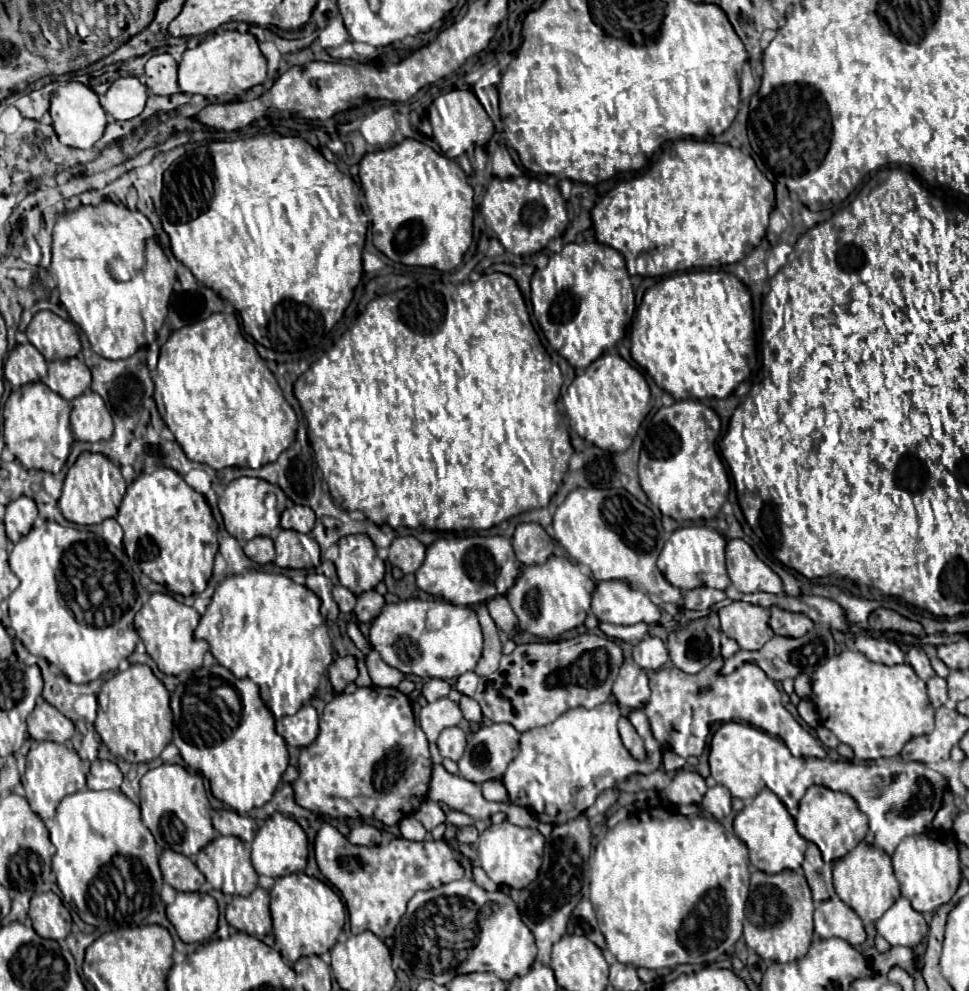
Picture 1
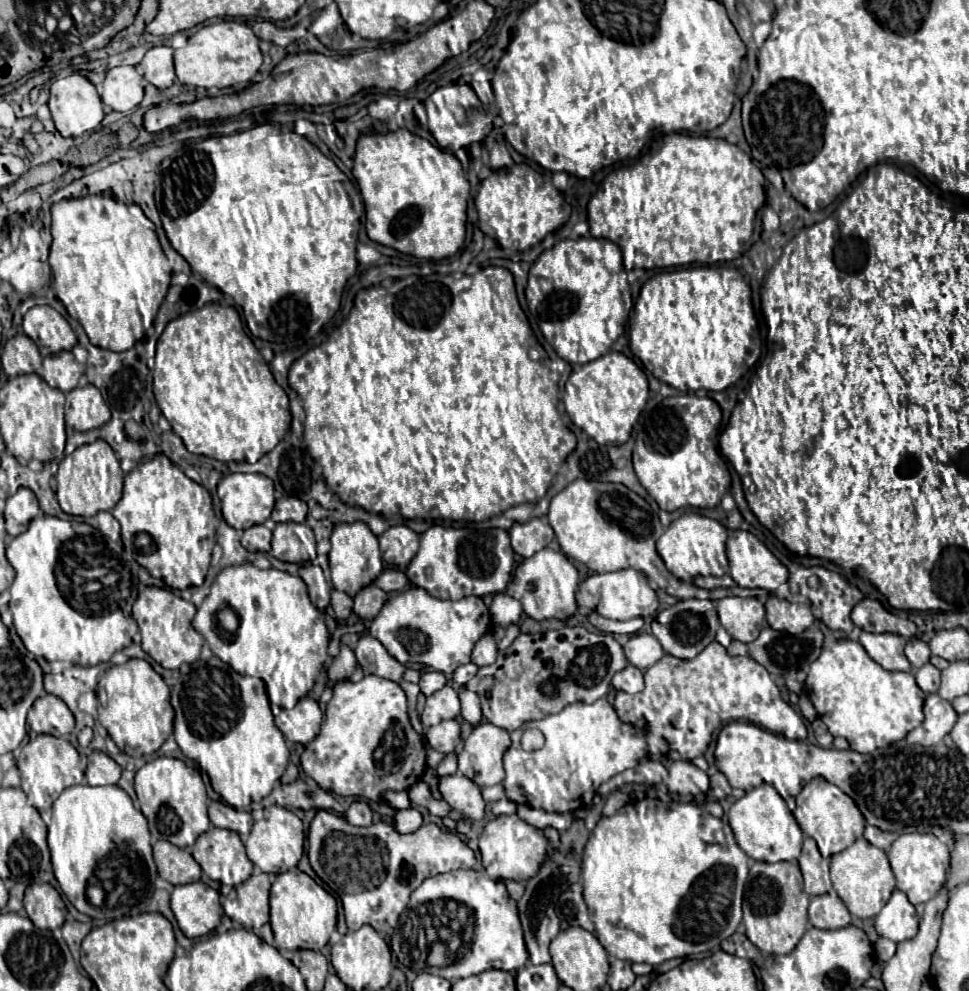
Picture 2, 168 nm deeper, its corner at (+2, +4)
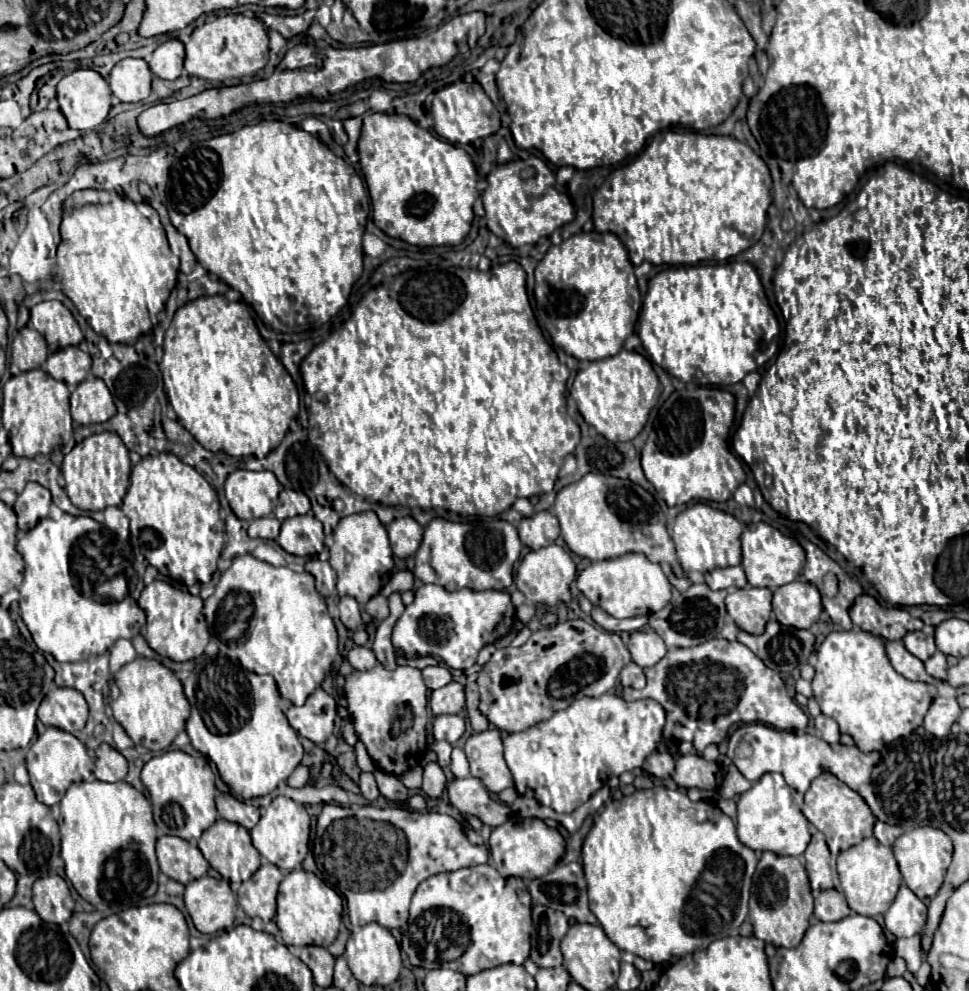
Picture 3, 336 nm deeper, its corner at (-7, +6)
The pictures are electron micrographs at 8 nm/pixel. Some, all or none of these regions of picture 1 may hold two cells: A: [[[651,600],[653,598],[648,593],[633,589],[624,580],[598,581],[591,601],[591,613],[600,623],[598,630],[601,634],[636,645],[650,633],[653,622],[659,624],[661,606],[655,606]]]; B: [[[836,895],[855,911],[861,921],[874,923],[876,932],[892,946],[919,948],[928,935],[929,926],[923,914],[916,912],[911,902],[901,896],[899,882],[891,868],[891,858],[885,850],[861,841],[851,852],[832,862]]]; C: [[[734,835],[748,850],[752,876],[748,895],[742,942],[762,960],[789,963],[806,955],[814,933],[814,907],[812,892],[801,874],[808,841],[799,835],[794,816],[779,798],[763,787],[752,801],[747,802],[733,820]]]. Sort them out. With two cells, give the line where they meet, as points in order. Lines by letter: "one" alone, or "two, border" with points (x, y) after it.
A: two, border (600, 623), (630, 625), (642, 621), (650, 626)
B: two, border (900, 895), (887, 909), (873, 922)
C: two, border (753, 870), (759, 869), (766, 873), (776, 873), (784, 869), (792, 869), (800, 872)

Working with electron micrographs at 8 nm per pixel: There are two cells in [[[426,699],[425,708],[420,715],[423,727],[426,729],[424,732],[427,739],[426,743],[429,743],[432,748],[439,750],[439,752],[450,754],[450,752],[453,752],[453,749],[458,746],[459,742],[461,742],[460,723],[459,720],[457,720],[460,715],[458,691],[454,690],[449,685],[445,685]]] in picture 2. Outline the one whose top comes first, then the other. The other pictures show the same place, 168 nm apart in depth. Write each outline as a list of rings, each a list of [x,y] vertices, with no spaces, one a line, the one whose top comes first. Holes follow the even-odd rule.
[[[449,685],[443,686],[426,698],[425,708],[420,715],[425,729],[439,724],[442,720],[457,719],[460,715],[458,691]]]
[[[457,719],[442,720],[435,726],[430,726],[424,732],[432,748],[450,754],[458,746],[460,740],[460,723]]]

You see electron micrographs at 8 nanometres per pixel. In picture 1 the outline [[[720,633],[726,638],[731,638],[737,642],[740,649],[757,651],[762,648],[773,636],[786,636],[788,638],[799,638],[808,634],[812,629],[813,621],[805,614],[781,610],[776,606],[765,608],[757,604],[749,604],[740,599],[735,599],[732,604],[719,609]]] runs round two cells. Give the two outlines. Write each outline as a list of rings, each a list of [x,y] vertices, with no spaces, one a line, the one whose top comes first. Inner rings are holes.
[[[735,599],[732,604],[720,608],[718,613],[721,635],[735,640],[740,649],[757,651],[773,636],[776,636],[770,626],[770,608]]]
[[[776,606],[770,607],[770,626],[773,633],[788,638],[799,638],[808,634],[812,629],[813,621],[805,614],[781,610]]]

